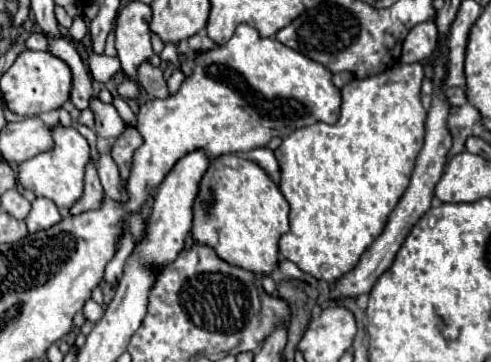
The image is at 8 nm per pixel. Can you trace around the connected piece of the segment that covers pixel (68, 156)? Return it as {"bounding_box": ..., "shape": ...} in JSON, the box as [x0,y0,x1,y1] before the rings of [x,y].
{"bounding_box":[19,126,89,208],"shape":[[[53,126],[51,136],[55,142],[51,150],[41,152],[35,158],[19,164],[19,184],[31,190],[35,196],[45,196],[53,200],[59,208],[71,208],[83,194],[83,176],[89,162],[89,144],[73,126]]]}

